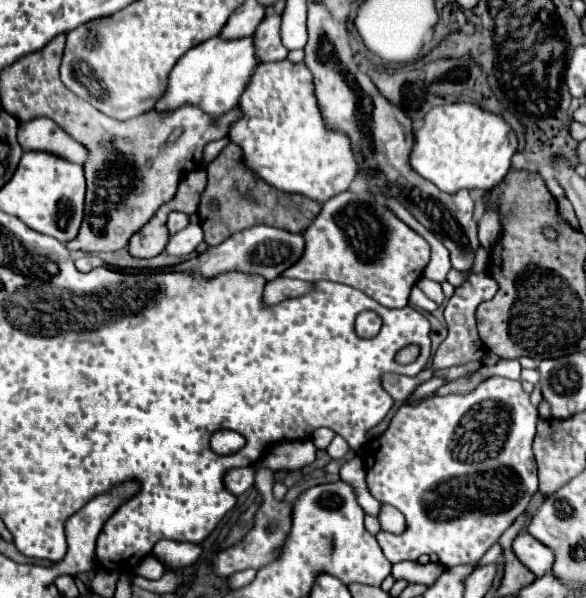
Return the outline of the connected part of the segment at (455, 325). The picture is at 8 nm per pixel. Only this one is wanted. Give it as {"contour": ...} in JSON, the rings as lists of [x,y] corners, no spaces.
{"contour":[[[481,272],[470,274],[465,282],[457,287],[453,293],[453,297],[449,299],[447,307],[445,307],[445,321],[449,325],[449,335],[447,339],[439,345],[435,357],[433,357],[433,367],[435,369],[445,369],[451,365],[459,365],[465,361],[479,361],[483,355],[483,347],[481,347],[481,339],[477,335],[477,323],[475,323],[475,309],[479,303],[489,301],[495,293],[497,293],[497,282],[489,275],[489,273]]]}

